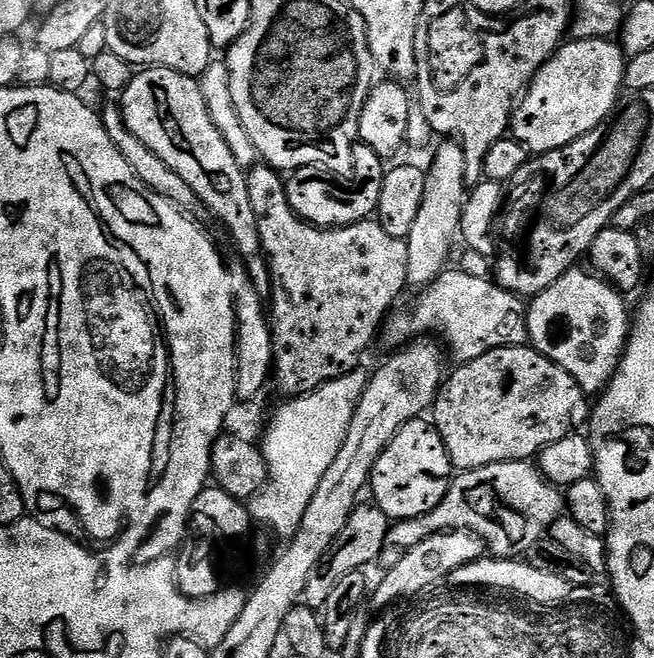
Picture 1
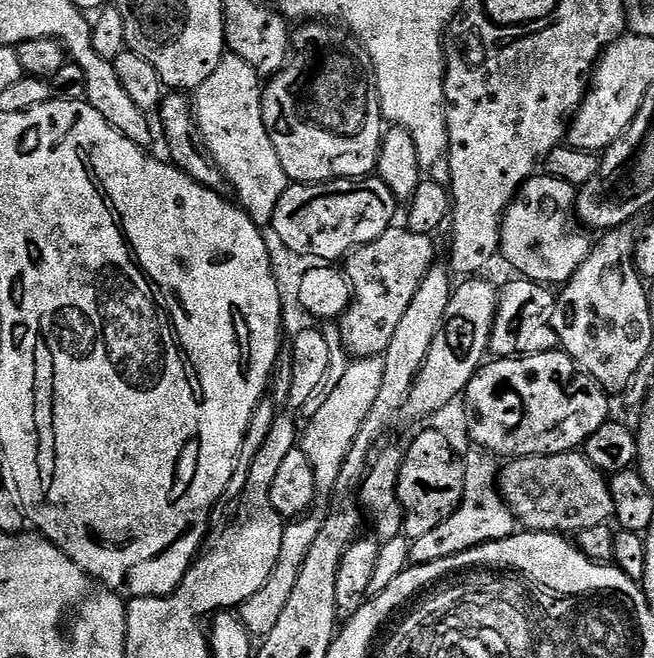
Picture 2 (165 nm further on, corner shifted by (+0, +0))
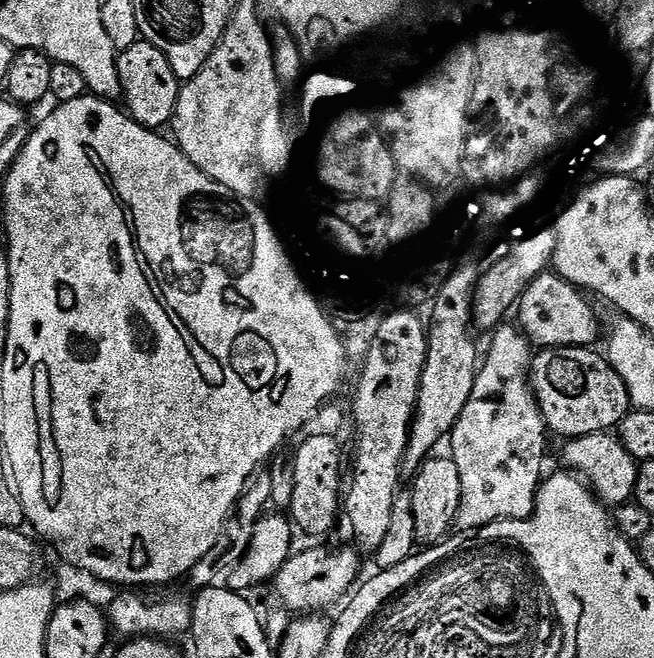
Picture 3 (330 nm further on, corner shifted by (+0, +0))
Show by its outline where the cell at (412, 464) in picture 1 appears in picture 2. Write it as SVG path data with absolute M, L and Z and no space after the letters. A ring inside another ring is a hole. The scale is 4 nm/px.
M420 432L412 440L412 445L407 445L402 462L402 470L398 474L398 498L404 507L404 531L409 541L422 538L434 530L434 526L441 524L460 505L464 493L464 466L461 457L456 457L452 444L440 432Z

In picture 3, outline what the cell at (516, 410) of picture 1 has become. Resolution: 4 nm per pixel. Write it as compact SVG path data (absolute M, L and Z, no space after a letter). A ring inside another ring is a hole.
M591 347L562 348L537 359L531 375L536 400L548 423L549 433L563 438L589 436L615 429L633 407L626 383L608 360Z

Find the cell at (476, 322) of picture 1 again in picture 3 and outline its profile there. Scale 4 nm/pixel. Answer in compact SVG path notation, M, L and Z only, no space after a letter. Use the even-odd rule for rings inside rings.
M558 274L539 276L531 287L524 291L518 305L520 312L519 327L533 345L544 347L544 350L562 348L586 348L595 345L600 336L600 320L592 309L592 304L581 289Z

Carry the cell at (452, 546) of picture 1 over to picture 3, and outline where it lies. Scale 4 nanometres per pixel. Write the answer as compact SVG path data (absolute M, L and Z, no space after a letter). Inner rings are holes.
M512 322L501 324L491 336L492 345L488 348L488 356L486 352L486 359L476 374L472 401L466 410L462 410L450 437L450 456L458 466L458 478L462 478L462 502L458 506L455 527L461 528L464 534L473 534L479 528L499 520L527 520L531 516L536 508L536 494L545 475L544 455L548 452L550 439L548 423L544 420L536 392L532 388L532 341Z

